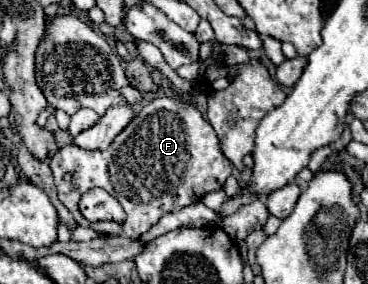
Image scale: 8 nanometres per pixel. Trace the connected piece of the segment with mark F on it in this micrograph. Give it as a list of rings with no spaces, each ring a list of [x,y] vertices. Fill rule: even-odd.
[[[161,97],[147,103],[113,139],[109,149],[87,151],[77,145],[67,145],[51,157],[51,171],[55,175],[61,203],[73,213],[81,227],[91,227],[105,235],[125,235],[137,239],[147,233],[165,213],[181,211],[183,207],[201,201],[201,197],[209,191],[223,189],[233,165],[221,153],[213,127],[203,119],[197,107]],[[93,187],[105,189],[121,203],[123,211],[127,213],[123,225],[93,223],[81,215],[79,199]]]

